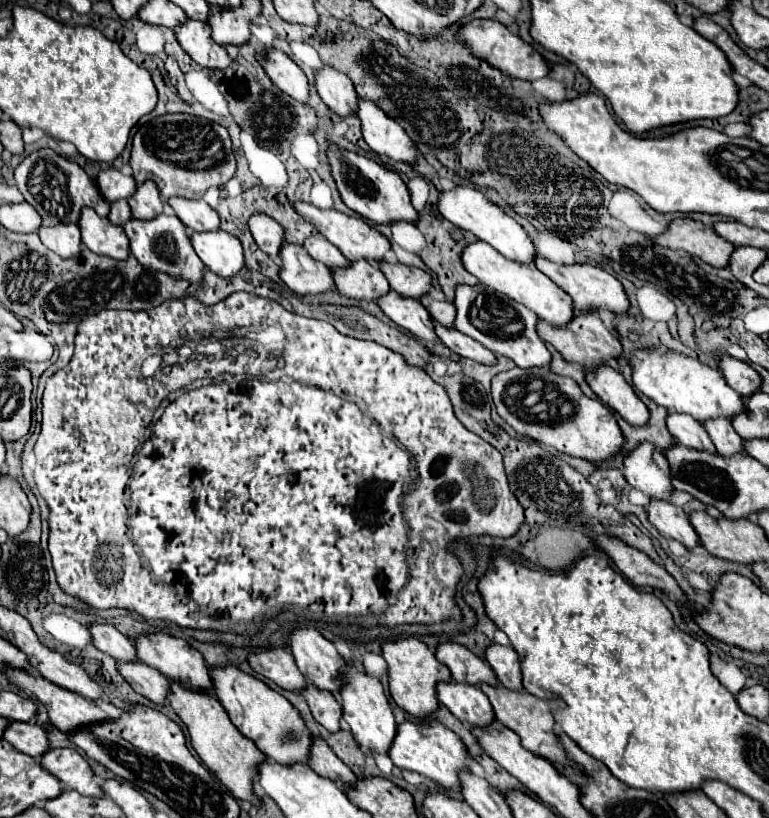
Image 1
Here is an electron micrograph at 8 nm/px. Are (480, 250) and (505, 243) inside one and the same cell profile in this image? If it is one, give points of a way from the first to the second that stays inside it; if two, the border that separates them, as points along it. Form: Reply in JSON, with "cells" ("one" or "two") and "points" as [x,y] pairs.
{"cells":"two","points":[[477,240],[486,241],[496,251],[503,253],[504,257],[518,261],[518,263],[535,266]]}

